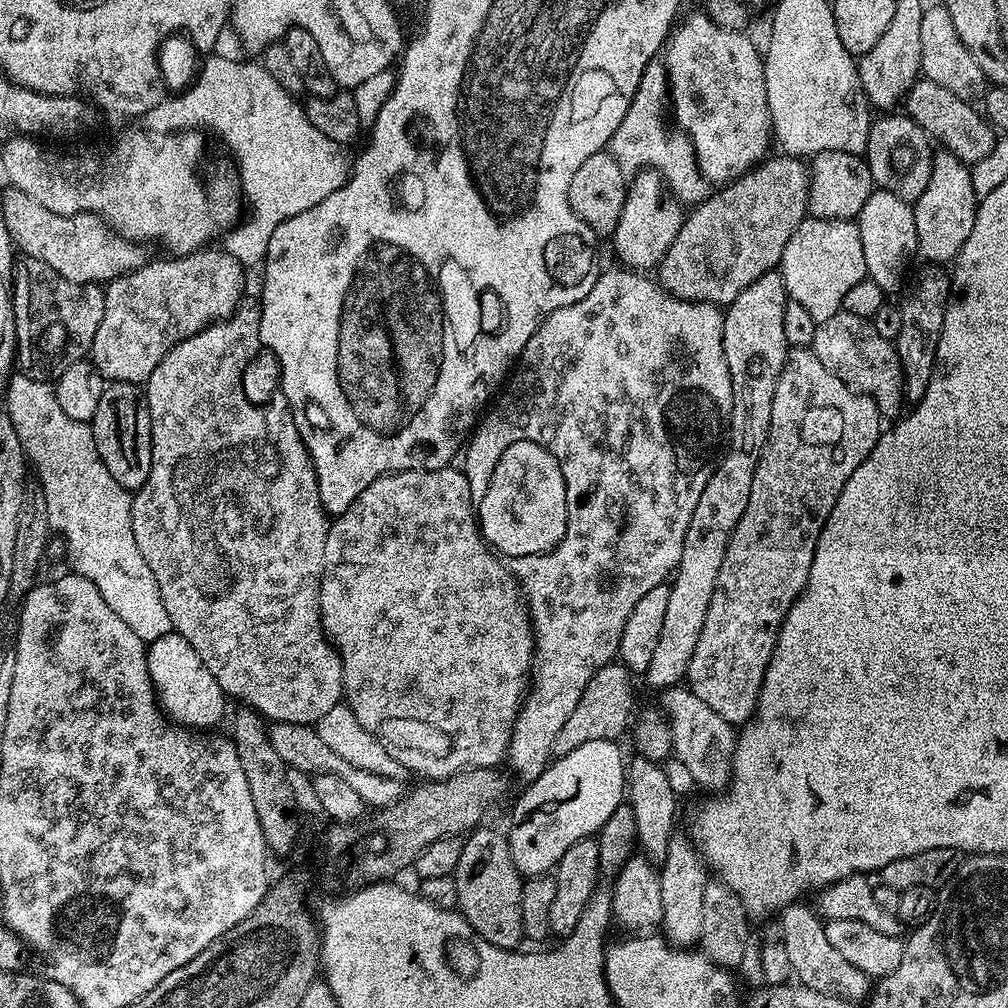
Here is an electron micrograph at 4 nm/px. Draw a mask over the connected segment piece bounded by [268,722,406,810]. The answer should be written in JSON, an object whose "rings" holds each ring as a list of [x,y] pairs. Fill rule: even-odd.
{"rings":[[[290,722],[273,723],[269,727],[268,737],[274,750],[278,750],[278,758],[282,758],[282,762],[288,765],[289,769],[296,771],[297,768],[300,772],[312,772],[311,774],[321,772],[334,774],[338,778],[342,778],[342,782],[349,784],[369,809],[383,810],[394,806],[406,791],[405,785],[400,785],[401,781],[395,776],[383,776],[374,774],[365,768],[350,766],[350,762],[346,762],[346,758],[334,754],[334,750],[330,750],[330,746],[326,746],[326,742],[322,742],[315,727],[306,724],[291,724]]]}

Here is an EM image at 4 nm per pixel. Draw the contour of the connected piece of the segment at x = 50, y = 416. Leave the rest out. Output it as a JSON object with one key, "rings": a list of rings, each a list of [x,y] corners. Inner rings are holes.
{"rings":[[[14,374],[8,380],[8,390],[3,400],[3,407],[24,447],[25,457],[31,467],[33,464],[40,471],[38,483],[46,494],[48,524],[66,545],[66,559],[72,563],[71,571],[94,582],[106,606],[110,606],[110,610],[114,610],[114,614],[118,614],[118,618],[122,618],[122,622],[126,622],[126,626],[130,626],[138,638],[151,642],[173,631],[170,618],[162,606],[162,594],[158,594],[158,582],[154,582],[154,574],[150,574],[150,566],[146,566],[146,558],[142,558],[142,550],[138,550],[138,542],[134,542],[132,496],[129,489],[114,482],[110,470],[106,470],[94,446],[91,423],[70,418],[70,414],[58,406],[55,387],[46,380]]]}

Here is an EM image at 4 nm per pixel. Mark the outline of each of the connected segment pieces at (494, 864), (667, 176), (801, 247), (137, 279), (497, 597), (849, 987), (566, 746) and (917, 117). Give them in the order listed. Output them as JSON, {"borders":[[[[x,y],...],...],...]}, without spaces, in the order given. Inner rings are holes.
{"borders":[[[[477,826],[467,833],[462,840],[462,854],[458,858],[458,866],[455,870],[456,885],[458,886],[458,898],[456,908],[464,921],[476,931],[486,942],[490,942],[496,948],[510,948],[513,950],[521,947],[520,940],[525,939],[522,930],[522,890],[524,880],[519,870],[514,866],[514,860],[510,858],[510,846],[507,835],[496,828],[484,828]]],[[[663,63],[648,64],[642,74],[642,82],[638,82],[638,90],[630,102],[630,110],[626,110],[626,118],[622,118],[622,126],[614,130],[610,151],[626,174],[635,174],[641,170],[657,172],[663,178],[669,193],[681,205],[695,206],[710,195],[710,185],[696,164],[691,140],[679,131],[668,132],[664,125],[668,99],[668,74]]],[[[806,218],[798,230],[790,234],[790,242],[786,242],[786,250],[782,250],[778,271],[784,279],[788,299],[804,307],[817,324],[834,318],[834,314],[843,309],[847,292],[868,275],[858,224],[851,220]]],[[[208,246],[188,256],[164,259],[168,260],[149,259],[138,270],[108,281],[104,288],[102,322],[98,326],[98,334],[94,334],[90,362],[100,371],[105,381],[143,385],[150,378],[150,374],[154,374],[154,366],[158,366],[158,362],[166,358],[174,345],[181,344],[208,325],[217,324],[219,320],[231,316],[241,300],[245,299],[245,265],[219,247]]],[[[459,467],[438,470],[406,470],[379,476],[354,503],[335,517],[326,534],[326,558],[320,579],[320,623],[340,654],[344,667],[343,699],[358,722],[400,763],[401,769],[417,772],[425,781],[445,780],[473,768],[496,768],[507,757],[508,742],[516,715],[524,703],[534,659],[534,637],[522,593],[501,557],[484,543],[472,502],[467,475]]],[[[804,902],[789,904],[778,916],[782,934],[780,936],[787,957],[790,958],[792,976],[810,990],[818,990],[822,994],[830,994],[843,1000],[863,1001],[871,993],[873,981],[865,972],[858,970],[858,966],[846,962],[846,958],[842,958],[842,954],[834,950],[834,946],[830,946],[826,939],[825,921],[809,905],[808,908]]],[[[619,662],[599,668],[594,678],[586,682],[586,690],[582,690],[582,698],[578,698],[578,706],[574,706],[574,711],[570,714],[570,718],[566,718],[562,730],[558,730],[552,747],[553,757],[570,754],[570,750],[578,750],[578,746],[583,746],[586,742],[619,741],[620,735],[623,732],[625,735],[629,731],[630,721],[633,719],[632,680],[634,680],[633,673]]],[[[921,78],[908,92],[907,104],[906,115],[918,122],[918,126],[922,126],[922,130],[937,145],[942,144],[943,149],[958,157],[967,166],[977,164],[982,158],[986,158],[986,154],[990,154],[990,150],[994,150],[998,139],[997,129],[977,109],[976,113],[969,101],[958,98],[958,94],[950,94],[946,86],[938,86],[938,82]]]]}

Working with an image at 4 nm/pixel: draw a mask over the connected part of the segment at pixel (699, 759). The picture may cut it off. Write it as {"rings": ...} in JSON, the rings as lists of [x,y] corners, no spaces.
{"rings":[[[687,686],[665,688],[659,696],[659,707],[672,725],[672,751],[675,759],[680,759],[681,766],[692,775],[694,783],[701,784],[704,788],[716,788],[712,790],[727,788],[728,781],[732,778],[732,755],[736,749],[737,729],[728,724],[722,714],[710,710],[710,706],[706,706],[706,702],[702,702],[702,698],[698,698],[698,694],[694,694]]]}

